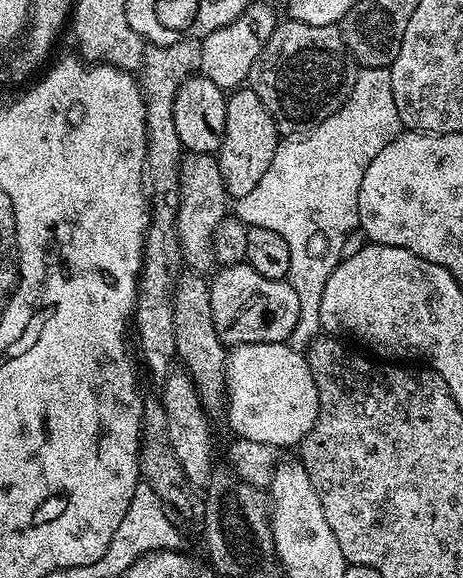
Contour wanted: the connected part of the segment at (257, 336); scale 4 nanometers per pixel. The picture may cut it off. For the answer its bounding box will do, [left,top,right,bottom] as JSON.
[209,262,301,347]

